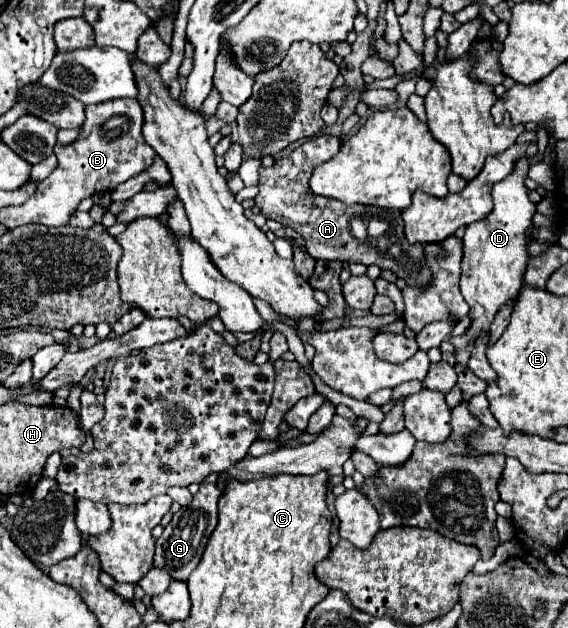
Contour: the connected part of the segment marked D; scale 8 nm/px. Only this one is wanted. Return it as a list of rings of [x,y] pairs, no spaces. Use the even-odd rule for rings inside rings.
[[[519,158],[515,162],[513,172],[493,186],[493,212],[481,222],[473,222],[467,226],[463,236],[463,260],[461,260],[461,294],[469,304],[469,316],[473,320],[471,328],[461,336],[451,338],[455,348],[465,348],[469,342],[483,332],[489,332],[489,326],[497,314],[497,310],[521,290],[521,274],[525,274],[525,266],[529,262],[527,254],[527,230],[533,226],[535,204],[527,196],[525,178],[529,172],[529,158]]]

